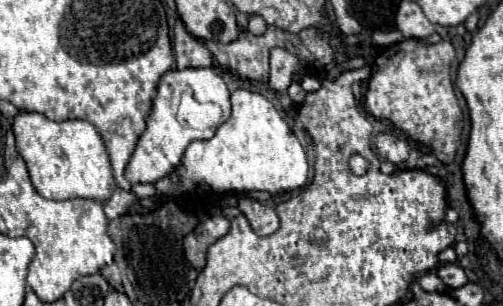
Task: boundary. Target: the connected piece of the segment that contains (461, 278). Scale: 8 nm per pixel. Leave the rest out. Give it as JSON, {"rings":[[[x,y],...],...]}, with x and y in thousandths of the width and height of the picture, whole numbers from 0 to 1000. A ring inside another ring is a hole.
{"rings":[[[879,863],[867,876],[867,895],[879,908],[879,922],[895,941],[915,941],[930,922],[922,882],[911,863]]]}

